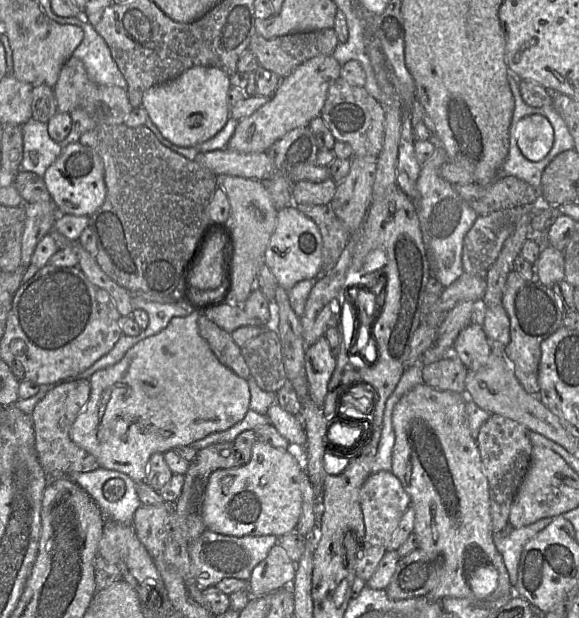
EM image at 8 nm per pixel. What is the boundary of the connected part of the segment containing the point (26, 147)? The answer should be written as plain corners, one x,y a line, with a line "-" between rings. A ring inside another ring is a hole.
30,119
22,127
23,159
20,168
44,178
46,170
57,160
63,148
48,133
48,123

